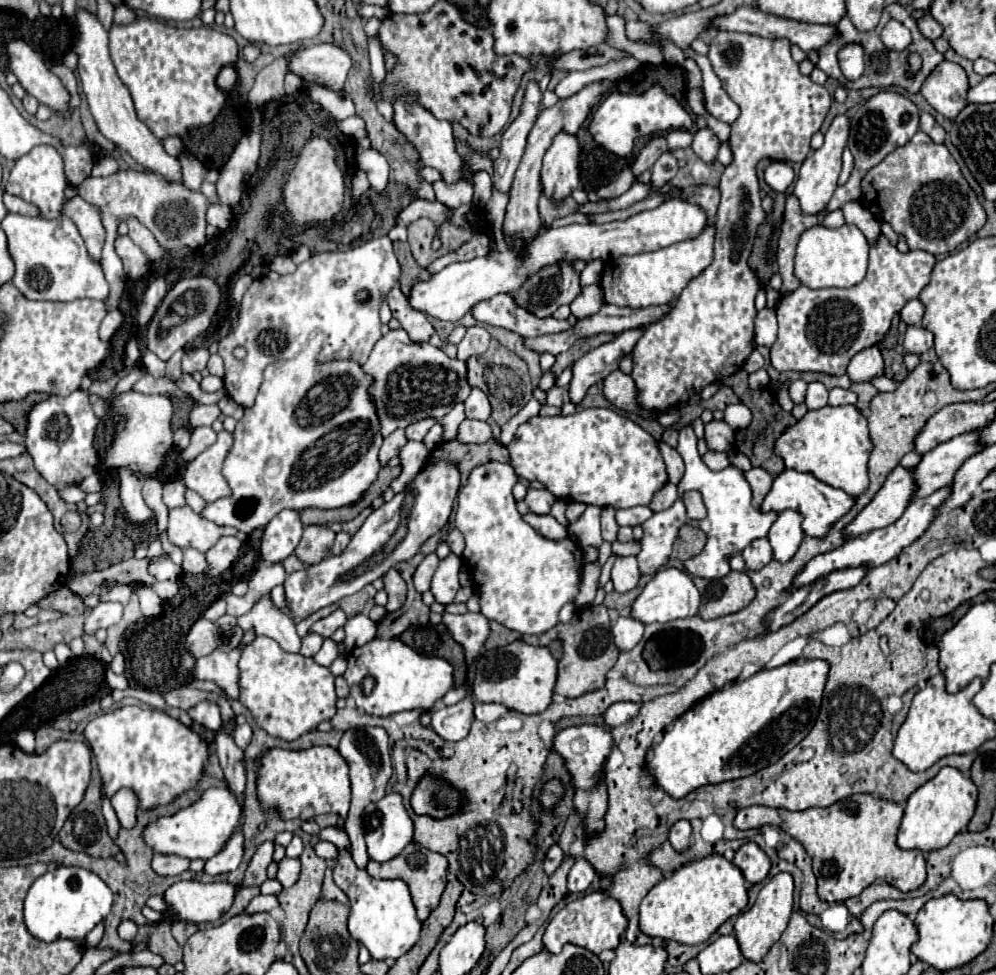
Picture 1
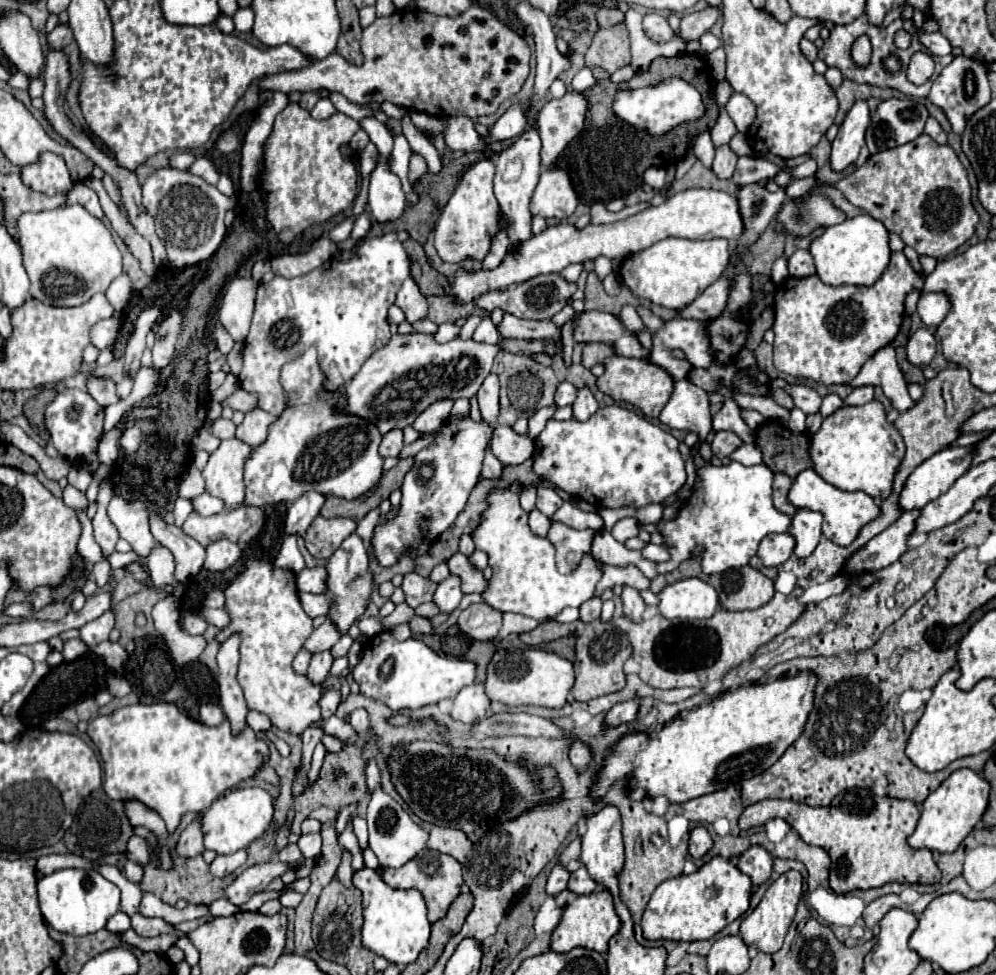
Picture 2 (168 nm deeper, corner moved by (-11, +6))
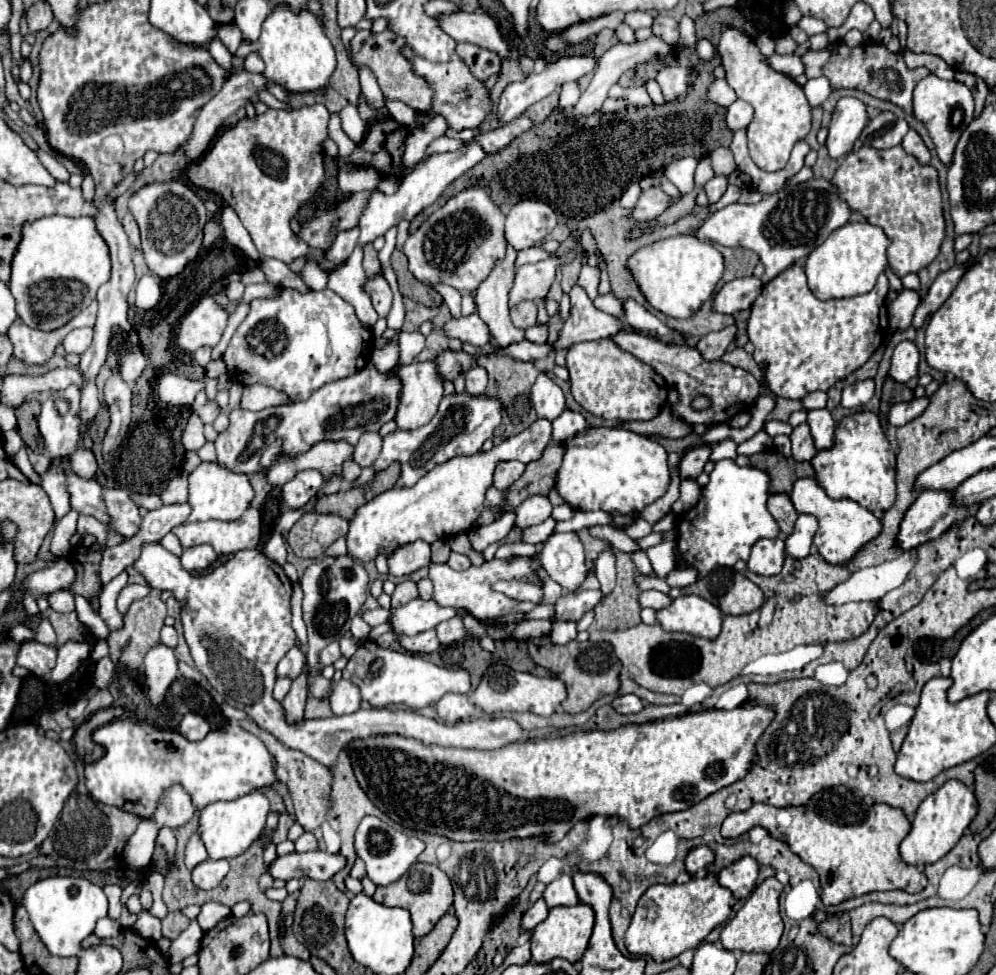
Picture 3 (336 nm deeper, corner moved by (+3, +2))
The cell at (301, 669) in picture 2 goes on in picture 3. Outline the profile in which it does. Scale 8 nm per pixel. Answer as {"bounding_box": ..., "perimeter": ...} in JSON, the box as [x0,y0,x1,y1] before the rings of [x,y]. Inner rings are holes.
{"bounding_box":[274,677,292,701],"perimeter":[[[278,677],[278,679],[276,679],[274,697],[276,697],[278,701],[282,701],[282,699],[284,699],[284,695],[286,695],[286,693],[288,693],[288,689],[290,689],[290,683],[292,683],[292,679],[290,679],[290,677]]]}

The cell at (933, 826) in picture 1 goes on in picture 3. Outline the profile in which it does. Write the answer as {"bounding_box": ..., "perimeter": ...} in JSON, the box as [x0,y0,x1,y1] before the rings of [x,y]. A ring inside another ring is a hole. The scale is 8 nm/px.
{"bounding_box":[900,779,978,865],"perimeter":[[[956,779],[946,781],[938,791],[934,791],[920,803],[916,817],[912,821],[912,829],[900,845],[902,859],[910,865],[936,863],[938,859],[942,859],[958,843],[964,829],[974,819],[976,809],[978,809],[978,801],[974,797],[974,791],[970,791],[970,787],[966,787]]]}

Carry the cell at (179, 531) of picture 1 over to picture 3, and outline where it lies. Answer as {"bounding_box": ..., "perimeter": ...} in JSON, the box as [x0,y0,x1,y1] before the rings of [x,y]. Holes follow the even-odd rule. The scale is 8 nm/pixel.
{"bounding_box":[172,507,260,555],"perimeter":[[[248,507],[238,521],[196,521],[172,529],[180,545],[194,547],[208,543],[218,555],[232,555],[242,549],[254,549],[260,541],[260,511]]]}

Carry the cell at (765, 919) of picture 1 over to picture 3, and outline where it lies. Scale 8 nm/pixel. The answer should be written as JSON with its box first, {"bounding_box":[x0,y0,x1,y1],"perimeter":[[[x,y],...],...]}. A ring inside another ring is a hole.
{"bounding_box":[720,877,784,953],"perimeter":[[[768,877],[764,883],[760,883],[754,893],[748,897],[748,901],[744,903],[744,907],[734,915],[734,919],[730,923],[724,925],[722,933],[720,933],[720,941],[724,945],[724,949],[734,951],[752,951],[752,953],[770,953],[778,947],[784,923],[780,919],[780,909],[778,909],[778,899],[782,893],[782,883],[776,877]]]}

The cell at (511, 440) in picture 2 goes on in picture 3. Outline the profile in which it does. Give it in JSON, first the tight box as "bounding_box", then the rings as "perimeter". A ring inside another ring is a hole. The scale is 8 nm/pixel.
{"bounding_box":[494,461,524,491],"perimeter":[[[500,461],[494,469],[494,487],[498,491],[506,489],[508,485],[512,485],[522,473],[524,473],[524,463],[520,461]]]}

